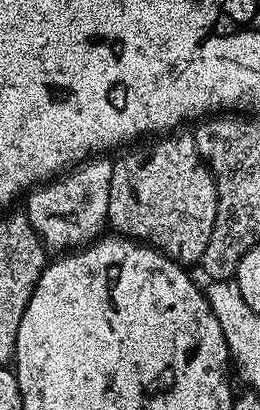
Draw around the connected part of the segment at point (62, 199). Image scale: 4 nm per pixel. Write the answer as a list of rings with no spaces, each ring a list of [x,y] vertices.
[[[91,157],[57,179],[33,188],[25,196],[24,214],[51,252],[81,249],[99,238],[105,232],[102,230],[107,230],[108,185],[112,181],[113,168],[109,158]]]

